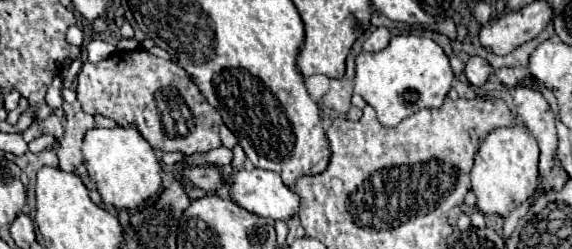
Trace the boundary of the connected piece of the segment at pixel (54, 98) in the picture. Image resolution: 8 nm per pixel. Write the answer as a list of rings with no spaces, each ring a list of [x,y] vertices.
[[[56,76],[56,79],[52,81],[52,85],[48,87],[48,93],[46,93],[46,103],[52,107],[52,109],[58,109],[62,107],[62,79],[60,76]]]

